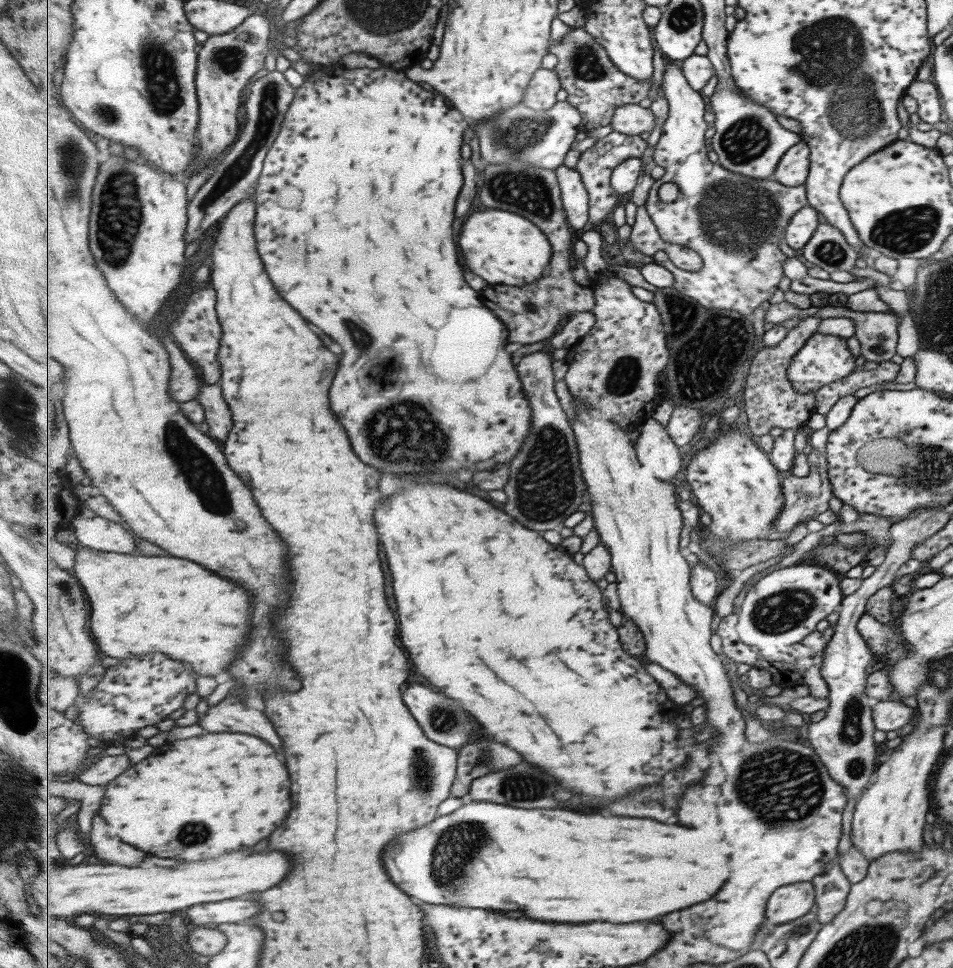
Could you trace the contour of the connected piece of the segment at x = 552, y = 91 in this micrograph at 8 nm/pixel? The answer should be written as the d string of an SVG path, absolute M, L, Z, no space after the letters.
M539 69L529 85L525 106L535 111L549 110L557 103L557 94L562 89L562 82L556 69Z

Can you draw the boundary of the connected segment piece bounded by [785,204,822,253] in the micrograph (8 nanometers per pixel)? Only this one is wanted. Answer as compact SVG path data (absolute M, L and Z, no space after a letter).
M806 204L800 212L793 216L792 221L789 223L785 236L786 244L800 253L812 238L812 234L816 232L821 221L819 212Z

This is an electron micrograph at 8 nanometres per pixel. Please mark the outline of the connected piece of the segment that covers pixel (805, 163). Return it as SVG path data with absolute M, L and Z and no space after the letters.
M805 141L792 146L785 153L784 158L777 167L775 179L785 186L801 186L805 184L808 176L808 166L811 164L811 152Z

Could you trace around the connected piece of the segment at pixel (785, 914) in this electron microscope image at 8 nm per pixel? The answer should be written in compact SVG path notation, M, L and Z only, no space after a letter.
M797 882L777 889L768 902L766 918L779 926L805 916L815 904L813 885Z

